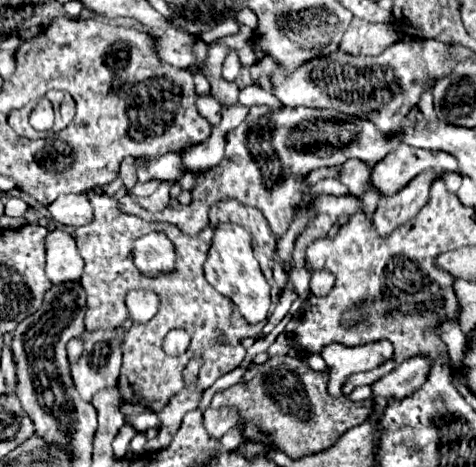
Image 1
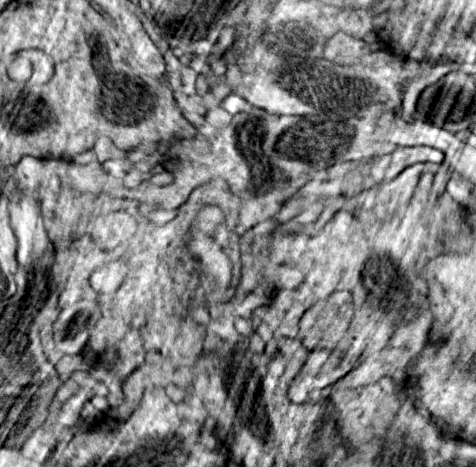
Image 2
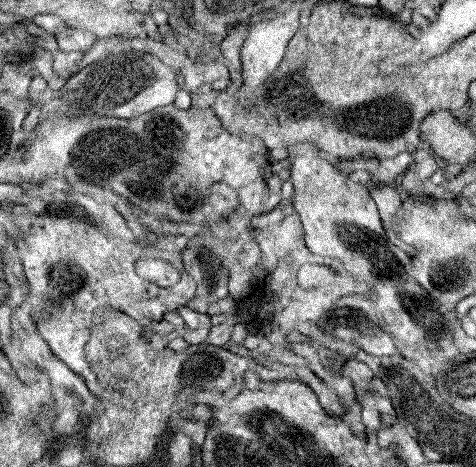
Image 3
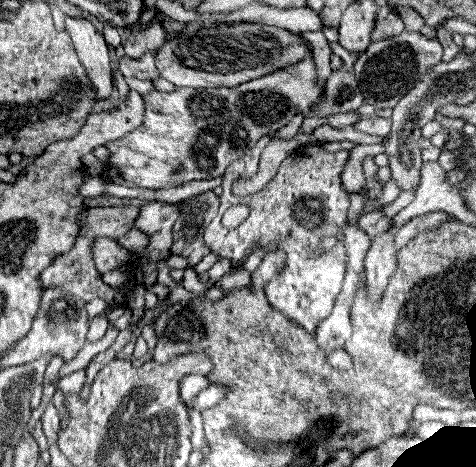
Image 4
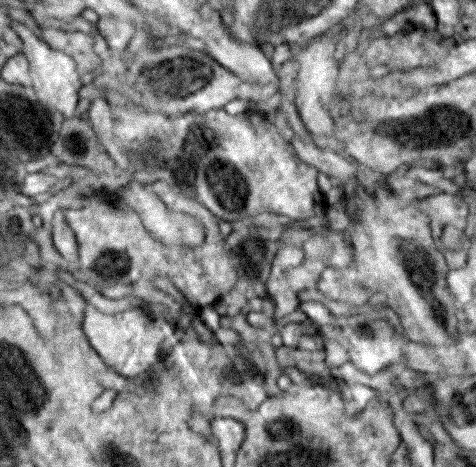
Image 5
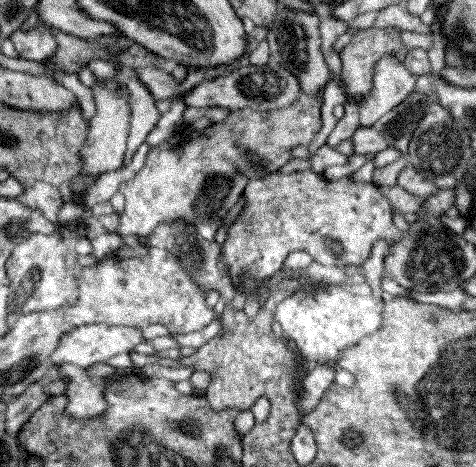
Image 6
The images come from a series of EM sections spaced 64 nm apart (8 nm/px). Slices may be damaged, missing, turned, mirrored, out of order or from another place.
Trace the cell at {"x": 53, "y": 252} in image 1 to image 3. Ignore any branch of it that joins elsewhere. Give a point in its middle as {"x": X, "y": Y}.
{"x": 387, "y": 199}

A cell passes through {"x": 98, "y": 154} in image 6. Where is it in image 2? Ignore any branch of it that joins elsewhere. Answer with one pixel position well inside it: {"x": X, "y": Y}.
{"x": 144, "y": 56}

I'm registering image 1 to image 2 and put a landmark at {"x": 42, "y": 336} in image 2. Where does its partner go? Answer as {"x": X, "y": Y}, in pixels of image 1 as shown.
{"x": 73, "y": 362}

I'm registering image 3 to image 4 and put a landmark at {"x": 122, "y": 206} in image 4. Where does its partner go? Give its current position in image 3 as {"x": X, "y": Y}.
{"x": 269, "y": 224}

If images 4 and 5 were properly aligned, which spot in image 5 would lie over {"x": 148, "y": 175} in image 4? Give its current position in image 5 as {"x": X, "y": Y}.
{"x": 293, "y": 206}

